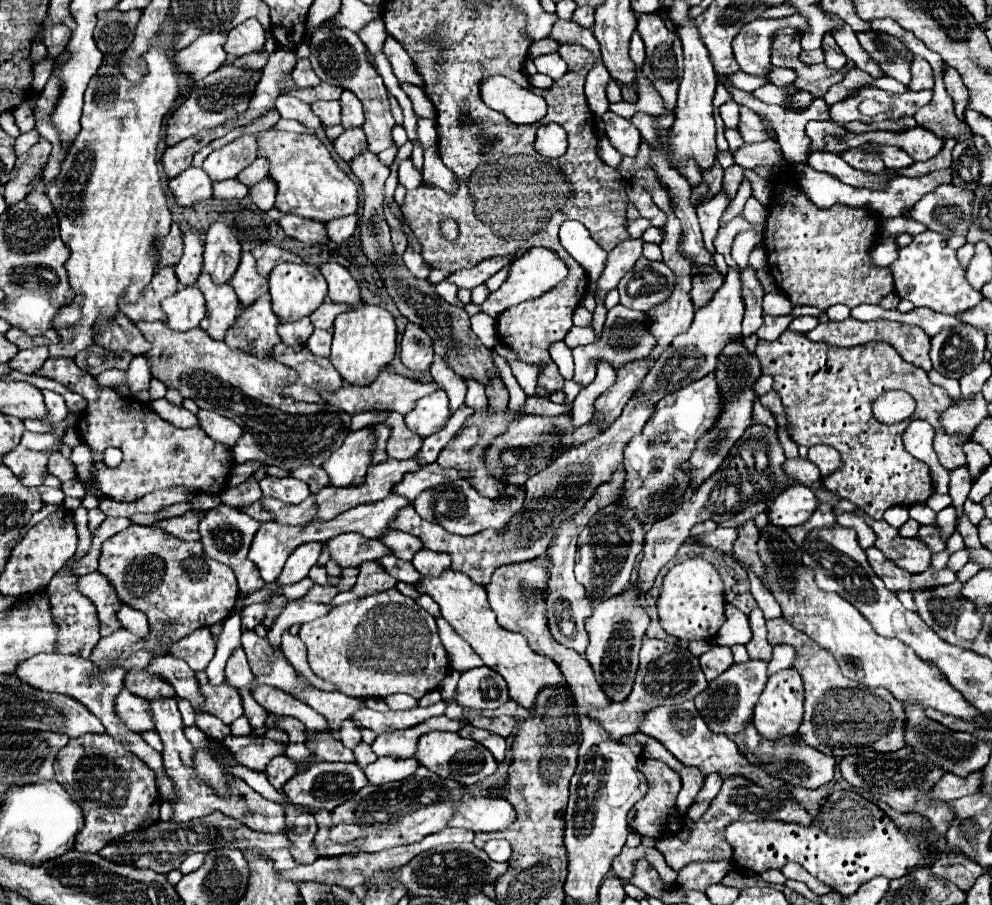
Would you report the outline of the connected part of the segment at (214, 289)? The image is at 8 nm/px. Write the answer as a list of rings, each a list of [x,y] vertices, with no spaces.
[[[200,274],[196,286],[206,298],[206,318],[202,320],[200,328],[216,340],[224,340],[226,330],[232,326],[238,314],[238,298],[230,284],[214,284],[208,274]]]

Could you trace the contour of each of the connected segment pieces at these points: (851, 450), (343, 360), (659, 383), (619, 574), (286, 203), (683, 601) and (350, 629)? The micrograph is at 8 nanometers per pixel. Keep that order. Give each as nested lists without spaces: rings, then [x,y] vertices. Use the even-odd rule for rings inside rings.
[[[786,330],[774,342],[758,340],[754,354],[762,372],[774,378],[774,390],[780,394],[788,424],[792,426],[792,440],[804,446],[826,444],[840,452],[844,466],[824,478],[824,486],[840,498],[854,502],[870,518],[880,520],[884,510],[896,504],[912,506],[926,502],[934,492],[928,466],[904,450],[902,432],[910,420],[920,418],[936,428],[934,450],[942,466],[948,466],[948,470],[966,466],[962,446],[970,436],[946,434],[940,424],[940,416],[952,406],[952,400],[940,386],[928,382],[924,370],[904,362],[890,344],[868,342],[854,348],[836,348],[812,342],[800,332]],[[892,388],[908,392],[916,400],[916,410],[904,422],[886,426],[874,420],[872,402],[878,394]]]
[[[362,304],[336,318],[330,362],[348,384],[364,384],[364,386],[372,384],[378,378],[380,370],[392,362],[394,354],[396,354],[396,324],[388,310],[374,304]]]
[[[730,268],[730,272],[724,278],[724,286],[714,294],[714,298],[708,306],[704,306],[702,310],[696,312],[690,330],[684,332],[684,334],[678,334],[674,338],[674,342],[668,346],[668,350],[650,368],[650,372],[646,374],[642,386],[638,386],[634,396],[636,394],[648,394],[648,398],[652,398],[652,402],[660,402],[660,398],[664,398],[664,394],[668,394],[672,390],[680,390],[680,388],[692,384],[694,380],[702,378],[704,374],[710,374],[710,372],[716,370],[720,350],[732,338],[742,336],[744,302],[742,302],[742,296],[740,296],[740,288],[742,288],[740,272]]]
[[[618,502],[598,510],[596,516],[592,516],[578,538],[576,552],[576,580],[584,586],[590,600],[612,598],[628,588],[634,562],[644,546],[644,534],[644,526],[634,512],[622,508]]]
[[[264,130],[258,136],[258,156],[268,160],[270,178],[278,186],[276,204],[280,212],[296,214],[300,218],[328,222],[356,214],[358,188],[338,168],[330,150],[314,134],[294,134],[280,130]]]
[[[688,558],[664,576],[656,606],[660,624],[668,636],[680,640],[712,640],[724,624],[724,584],[710,562],[704,558]]]
[[[396,588],[346,604],[350,606],[332,608],[326,616],[300,628],[298,635],[308,650],[308,666],[318,678],[332,682],[338,692],[354,698],[386,698],[402,692],[418,700],[438,686],[448,672],[448,654],[440,642],[436,620],[424,608]],[[356,654],[364,662],[376,658],[376,666],[356,662]]]

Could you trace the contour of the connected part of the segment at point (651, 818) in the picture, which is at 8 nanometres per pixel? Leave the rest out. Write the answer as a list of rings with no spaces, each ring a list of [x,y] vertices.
[[[640,760],[640,770],[648,780],[648,794],[630,810],[628,826],[632,832],[650,838],[670,838],[684,828],[684,816],[676,808],[676,796],[680,792],[680,776],[660,760]]]

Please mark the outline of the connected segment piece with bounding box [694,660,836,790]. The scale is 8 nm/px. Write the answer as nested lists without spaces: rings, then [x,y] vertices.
[[[748,660],[742,664],[732,664],[724,674],[708,682],[708,690],[704,694],[696,696],[694,704],[704,722],[712,732],[722,732],[726,734],[740,750],[740,754],[748,756],[748,762],[760,766],[766,770],[770,776],[784,780],[790,786],[800,786],[800,788],[820,788],[828,784],[834,778],[834,756],[820,754],[812,746],[808,746],[800,736],[786,736],[776,742],[766,740],[764,736],[758,734],[752,722],[752,710],[756,700],[760,698],[764,686],[766,686],[766,662],[762,660]]]

